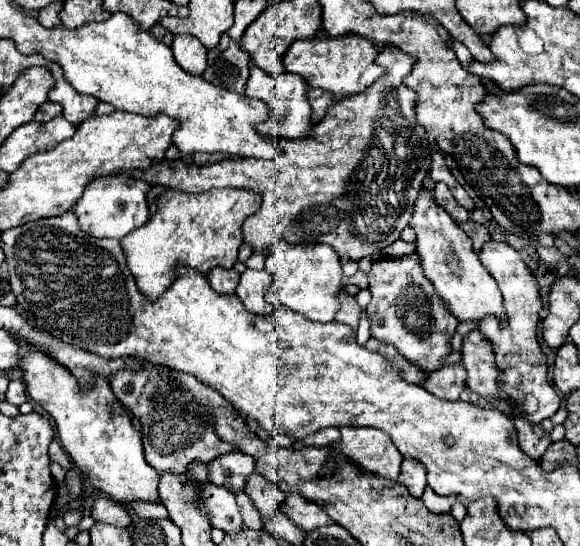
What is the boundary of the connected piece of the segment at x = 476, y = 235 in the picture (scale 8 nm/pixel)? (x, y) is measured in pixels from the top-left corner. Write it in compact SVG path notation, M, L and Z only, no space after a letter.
M475 222L475 228L465 228L465 232L473 240L473 250L479 250L483 246L483 242L489 240L487 228L483 224L477 224L477 222Z

